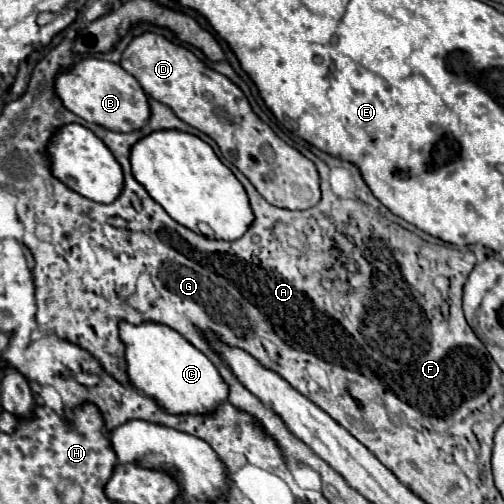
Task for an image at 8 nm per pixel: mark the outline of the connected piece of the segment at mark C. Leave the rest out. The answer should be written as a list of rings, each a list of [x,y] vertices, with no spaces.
[[[120,321],[120,341],[126,349],[126,373],[132,387],[154,399],[166,413],[210,415],[228,399],[230,389],[216,365],[168,325],[156,321],[132,325],[128,321]]]

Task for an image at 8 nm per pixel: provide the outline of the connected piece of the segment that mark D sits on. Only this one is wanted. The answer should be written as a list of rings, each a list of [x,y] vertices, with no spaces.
[[[144,33],[142,37],[132,39],[122,53],[120,65],[138,79],[142,89],[154,101],[168,105],[184,123],[212,137],[222,155],[250,179],[268,203],[290,211],[302,211],[320,201],[320,177],[316,165],[264,125],[252,113],[244,93],[228,77],[208,69],[192,51],[170,43],[162,35]]]

